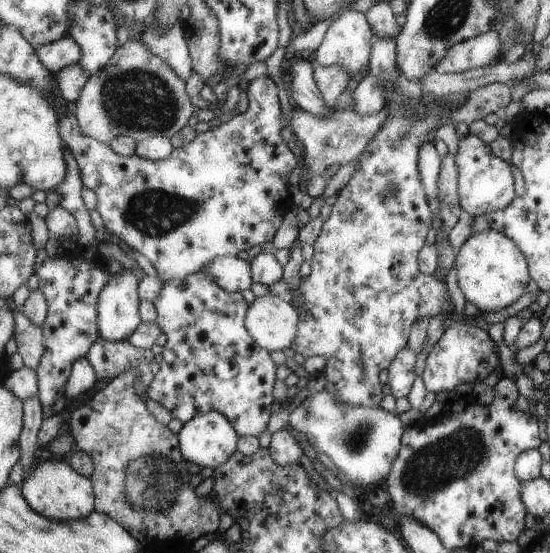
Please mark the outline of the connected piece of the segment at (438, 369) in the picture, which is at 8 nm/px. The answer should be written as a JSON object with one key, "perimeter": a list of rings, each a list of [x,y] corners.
{"perimeter":[[[456,322],[442,332],[440,339],[427,353],[421,378],[427,391],[450,391],[459,383],[474,384],[478,379],[483,381],[496,369],[496,363],[498,353],[494,351],[494,343],[484,330],[471,323]]]}

